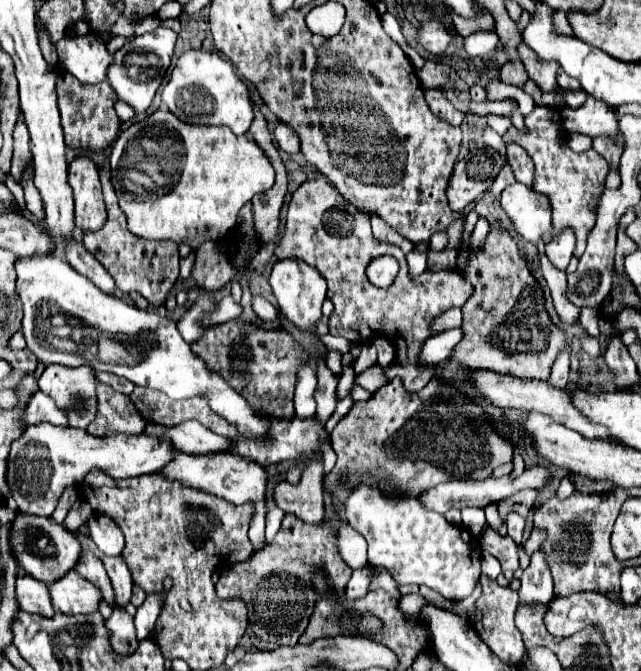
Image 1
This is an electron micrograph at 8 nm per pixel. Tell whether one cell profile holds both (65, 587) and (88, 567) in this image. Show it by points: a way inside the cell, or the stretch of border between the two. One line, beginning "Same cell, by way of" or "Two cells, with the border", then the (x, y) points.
Two cells, with the border (74, 570), (83, 579), (87, 579), (95, 587), (98, 587), (101, 590), (102, 598)

